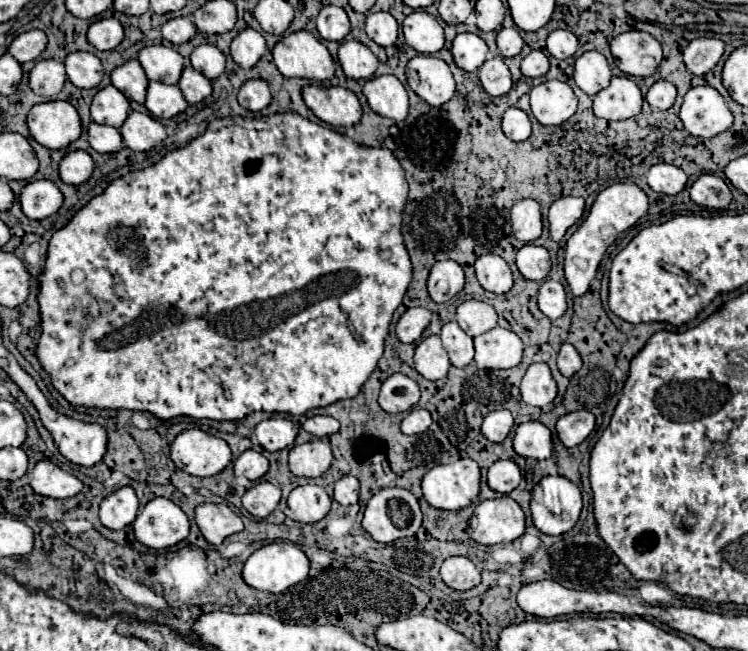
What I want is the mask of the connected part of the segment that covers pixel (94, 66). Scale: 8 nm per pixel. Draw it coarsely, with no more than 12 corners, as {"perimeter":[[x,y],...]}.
{"perimeter":[[96,55],[66,57],[66,75],[76,87],[92,89],[104,79]]}

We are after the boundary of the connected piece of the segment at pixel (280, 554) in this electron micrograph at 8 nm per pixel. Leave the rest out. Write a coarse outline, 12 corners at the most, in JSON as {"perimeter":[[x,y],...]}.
{"perimeter":[[268,543],[244,563],[244,581],[282,593],[310,571],[294,543]]}

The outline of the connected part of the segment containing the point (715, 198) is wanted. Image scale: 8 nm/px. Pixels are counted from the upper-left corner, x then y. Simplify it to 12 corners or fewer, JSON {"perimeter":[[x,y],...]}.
{"perimeter":[[704,173],[690,187],[696,205],[726,209],[732,193],[724,179]]}

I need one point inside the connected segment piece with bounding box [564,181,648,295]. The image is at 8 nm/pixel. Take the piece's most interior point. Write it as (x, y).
(619, 206)

